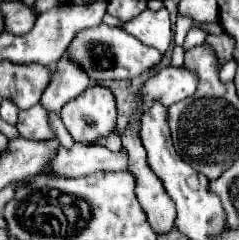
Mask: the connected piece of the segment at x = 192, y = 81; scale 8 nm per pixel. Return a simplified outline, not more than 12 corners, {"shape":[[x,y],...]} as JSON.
{"shape":[[168,66],[148,78],[142,104],[170,106],[192,96],[198,76]]}

